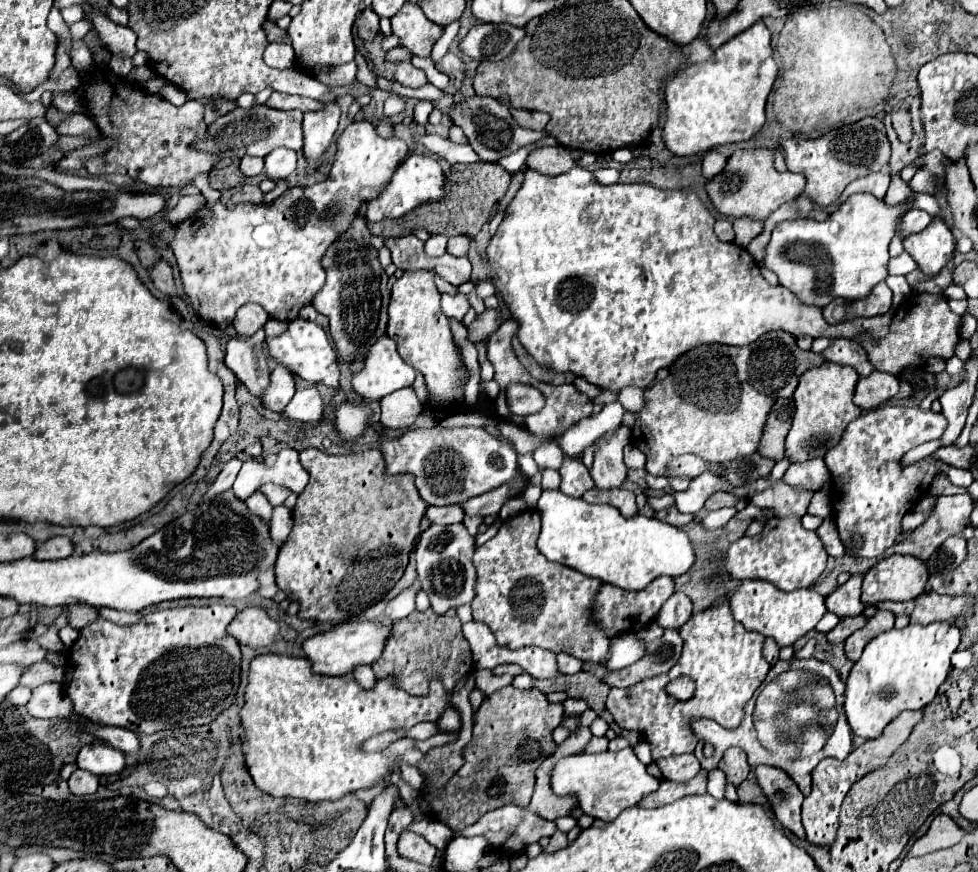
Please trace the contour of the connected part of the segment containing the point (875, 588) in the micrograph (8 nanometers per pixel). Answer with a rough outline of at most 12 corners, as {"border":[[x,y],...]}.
{"border":[[895,553],[863,579],[861,601],[911,601],[929,579],[921,559]]}

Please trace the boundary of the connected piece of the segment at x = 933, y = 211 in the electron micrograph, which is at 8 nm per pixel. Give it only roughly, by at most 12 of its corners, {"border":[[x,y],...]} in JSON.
{"border":[[915,193],[911,197],[913,209],[937,215],[937,199],[929,193]]}

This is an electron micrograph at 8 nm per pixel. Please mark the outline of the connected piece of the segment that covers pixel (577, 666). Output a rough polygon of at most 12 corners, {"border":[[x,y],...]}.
{"border":[[559,653],[557,667],[563,675],[581,671],[583,663]]}

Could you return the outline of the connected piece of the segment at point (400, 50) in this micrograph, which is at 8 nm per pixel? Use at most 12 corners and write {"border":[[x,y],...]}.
{"border":[[405,47],[387,51],[387,61],[411,61],[411,53]]}

